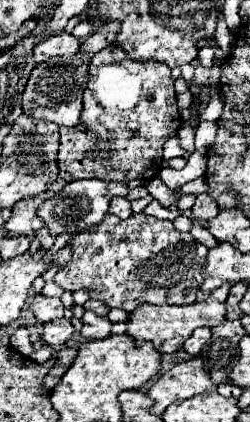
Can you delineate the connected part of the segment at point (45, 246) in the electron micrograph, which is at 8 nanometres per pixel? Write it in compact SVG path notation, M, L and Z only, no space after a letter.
M45 227L41 228L35 234L35 237L38 238L41 243L39 250L47 252L54 245L55 238L50 234L49 230Z

